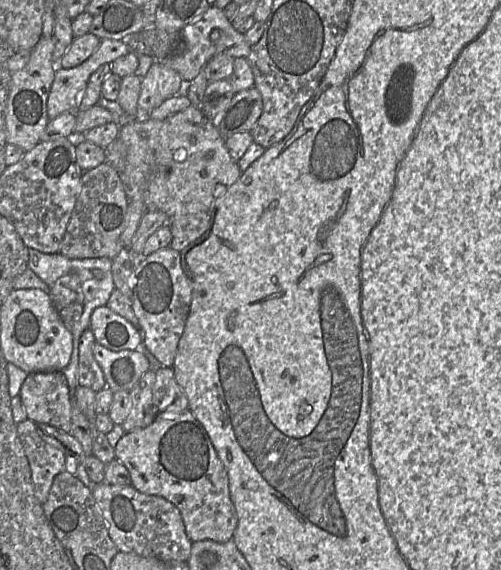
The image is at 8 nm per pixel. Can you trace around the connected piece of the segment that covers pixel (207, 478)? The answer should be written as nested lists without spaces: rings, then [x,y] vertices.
[[[189,409],[182,413],[159,413],[149,426],[125,433],[115,446],[115,455],[129,471],[131,485],[135,489],[147,495],[163,497],[179,509],[190,541],[225,543],[233,539],[237,513],[229,492],[227,471],[206,430]]]

